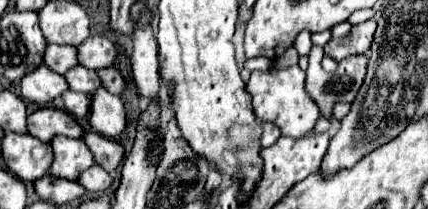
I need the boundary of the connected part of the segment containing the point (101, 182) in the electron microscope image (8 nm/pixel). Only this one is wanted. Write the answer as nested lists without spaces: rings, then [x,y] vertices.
[[[99,165],[89,167],[89,171],[83,171],[77,177],[77,183],[81,183],[85,189],[89,189],[93,193],[103,193],[111,185],[111,181],[113,181],[113,177]]]

